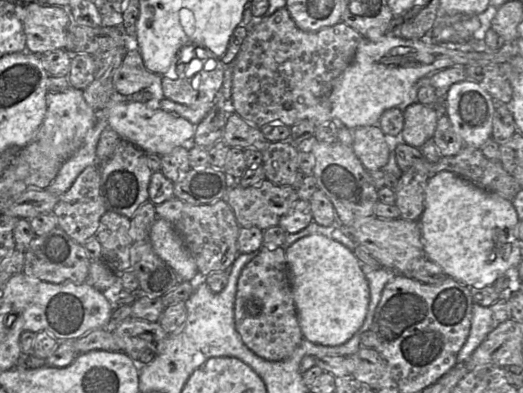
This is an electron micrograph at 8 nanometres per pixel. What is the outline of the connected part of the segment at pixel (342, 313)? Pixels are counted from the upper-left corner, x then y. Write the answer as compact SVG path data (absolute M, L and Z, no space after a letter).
M313 234L288 247L285 257L303 338L323 346L347 342L362 326L370 302L368 282L354 253L335 240Z

